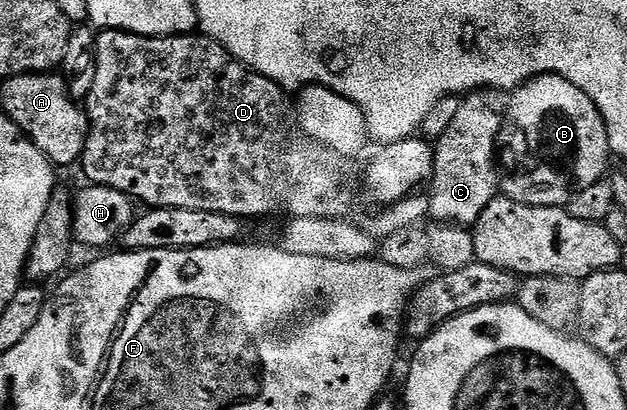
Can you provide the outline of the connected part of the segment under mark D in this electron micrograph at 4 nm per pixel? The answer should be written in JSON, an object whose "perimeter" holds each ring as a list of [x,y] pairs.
{"perimeter":[[[113,28],[101,31],[96,37],[96,69],[94,70],[94,87],[90,89],[90,94],[86,101],[86,111],[88,113],[88,137],[84,146],[84,152],[78,161],[79,167],[84,167],[85,181],[88,184],[97,184],[98,186],[110,186],[110,190],[122,190],[122,194],[131,196],[133,201],[139,202],[148,208],[181,208],[182,210],[206,210],[207,212],[217,212],[218,214],[226,214],[227,216],[239,216],[247,218],[247,216],[280,216],[279,218],[334,218],[339,220],[347,217],[351,213],[352,208],[356,205],[358,199],[358,189],[362,184],[362,176],[356,172],[355,159],[338,154],[334,150],[330,150],[326,146],[322,146],[318,142],[314,142],[300,128],[300,123],[296,117],[296,106],[293,97],[289,95],[285,89],[279,84],[273,82],[270,78],[266,78],[262,74],[258,74],[253,68],[248,68],[239,60],[232,59],[232,55],[220,45],[216,40],[211,40],[203,34],[185,34],[182,36],[139,36],[133,32],[119,32]]]}

